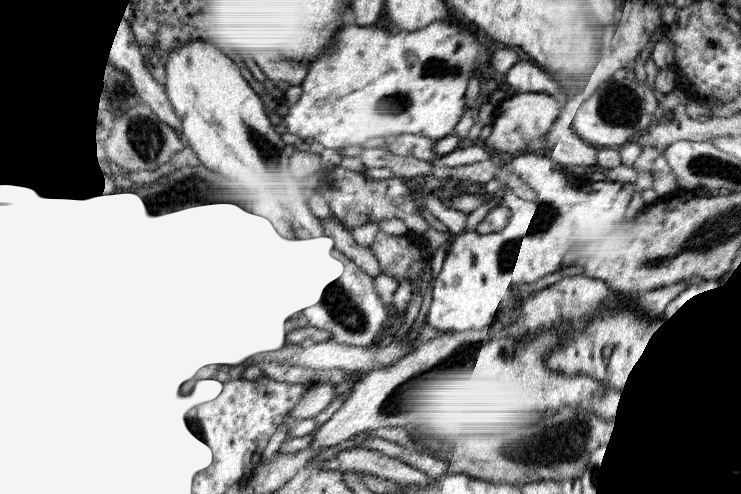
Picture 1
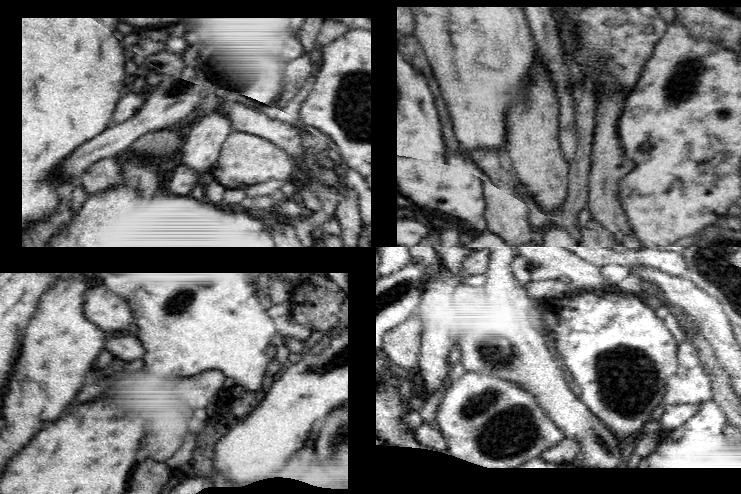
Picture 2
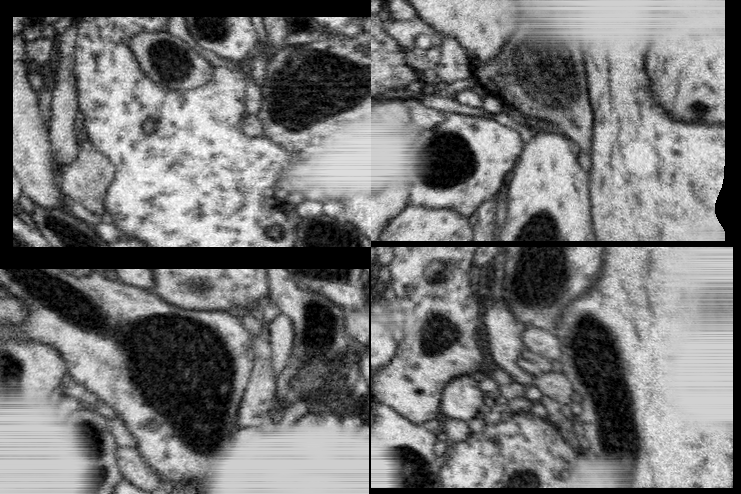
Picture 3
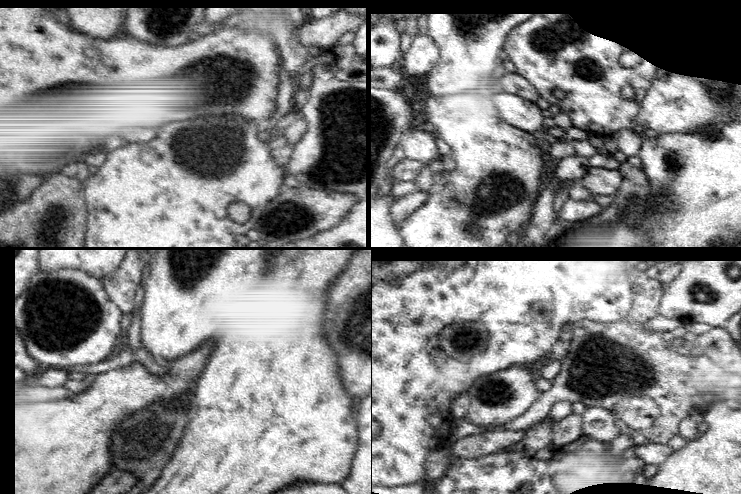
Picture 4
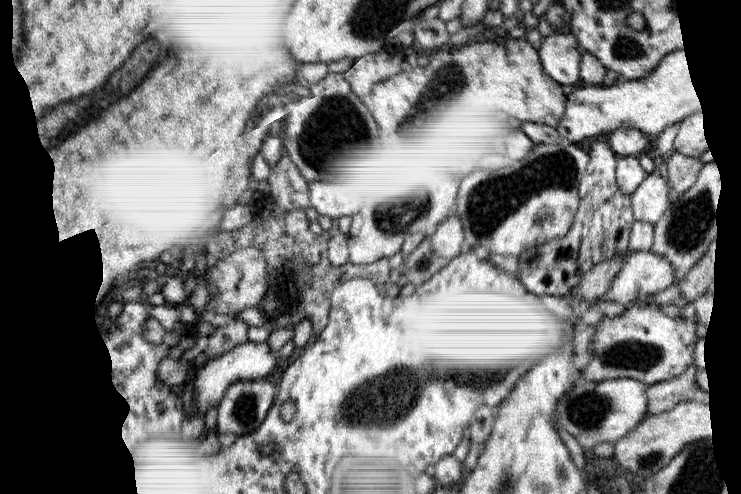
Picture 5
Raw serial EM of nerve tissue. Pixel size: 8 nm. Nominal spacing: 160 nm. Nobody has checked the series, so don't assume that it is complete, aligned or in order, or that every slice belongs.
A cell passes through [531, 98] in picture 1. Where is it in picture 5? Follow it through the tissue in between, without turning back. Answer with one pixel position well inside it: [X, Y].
[414, 113]

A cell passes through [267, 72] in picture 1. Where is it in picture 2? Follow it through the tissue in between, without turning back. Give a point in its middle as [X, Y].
[197, 391]

